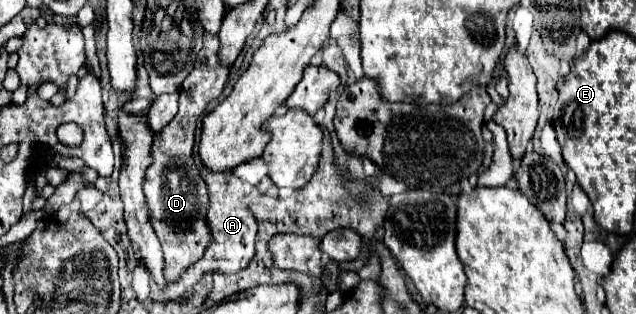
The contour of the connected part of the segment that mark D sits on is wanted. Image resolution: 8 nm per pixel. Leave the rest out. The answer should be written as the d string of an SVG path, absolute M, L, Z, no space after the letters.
M204 35L204 47L198 53L194 71L184 79L180 89L180 109L176 117L154 137L152 163L144 179L144 195L150 207L150 225L154 227L162 251L164 251L164 277L166 281L178 281L182 273L202 259L210 245L210 223L206 223L206 209L210 207L210 195L206 181L194 165L194 135L196 121L206 111L208 103L216 99L228 79L228 67L218 63L218 37Z

